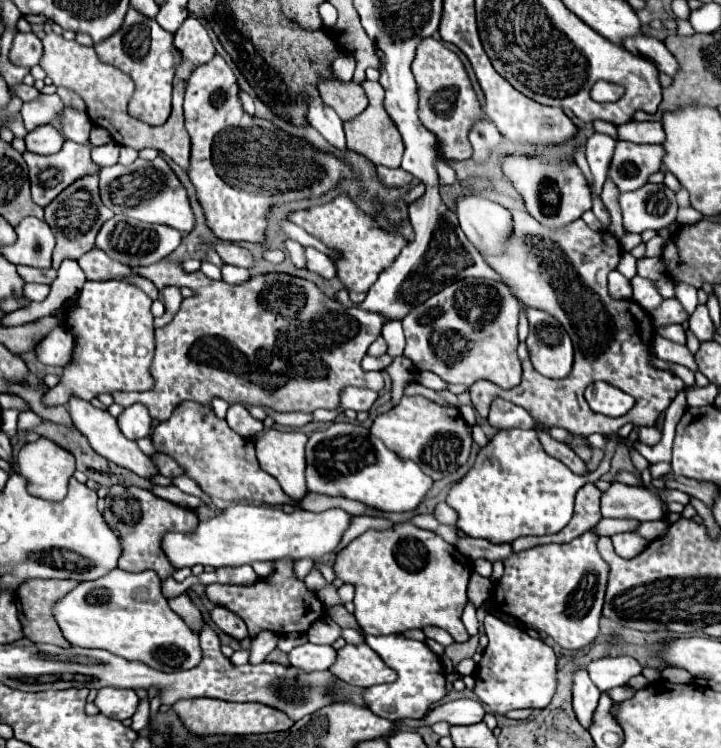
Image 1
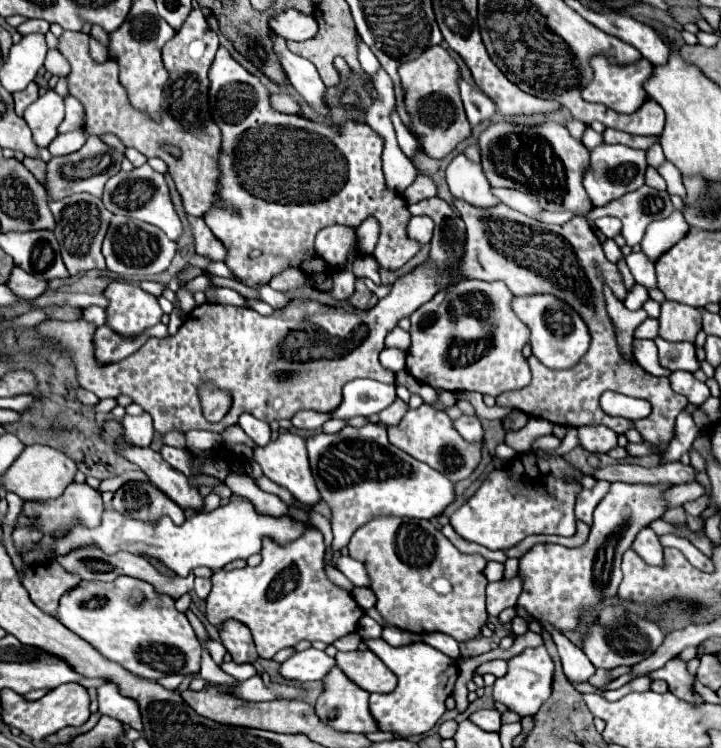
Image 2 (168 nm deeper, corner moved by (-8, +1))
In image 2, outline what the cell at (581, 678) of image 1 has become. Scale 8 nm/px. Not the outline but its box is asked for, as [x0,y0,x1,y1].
[541,622,595,682]

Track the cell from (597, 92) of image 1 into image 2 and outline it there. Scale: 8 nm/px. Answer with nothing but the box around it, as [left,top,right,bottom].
[581,54,653,114]

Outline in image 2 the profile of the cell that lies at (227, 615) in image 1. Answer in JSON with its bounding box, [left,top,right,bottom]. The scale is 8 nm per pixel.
[221,620,259,664]

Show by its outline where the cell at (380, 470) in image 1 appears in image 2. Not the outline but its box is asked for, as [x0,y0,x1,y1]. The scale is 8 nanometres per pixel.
[307,424,455,550]

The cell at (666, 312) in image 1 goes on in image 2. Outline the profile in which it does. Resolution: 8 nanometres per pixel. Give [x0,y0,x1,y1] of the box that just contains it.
[659,302,701,342]

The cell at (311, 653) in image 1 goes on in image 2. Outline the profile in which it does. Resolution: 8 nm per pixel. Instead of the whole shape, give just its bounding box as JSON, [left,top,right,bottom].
[279,648,335,684]

